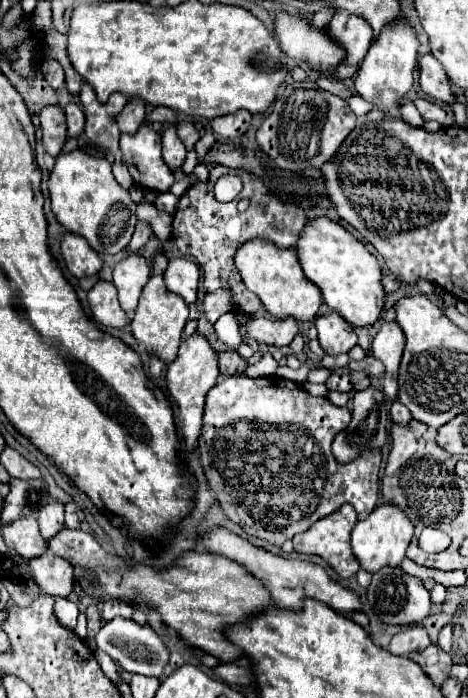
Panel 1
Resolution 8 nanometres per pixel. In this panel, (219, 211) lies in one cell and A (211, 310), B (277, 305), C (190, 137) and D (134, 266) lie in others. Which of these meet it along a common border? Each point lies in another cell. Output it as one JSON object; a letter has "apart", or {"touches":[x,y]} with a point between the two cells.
{"A":{"touches":[231,291]},"B":{"touches":[239,272]},"C":"apart","D":"apart"}

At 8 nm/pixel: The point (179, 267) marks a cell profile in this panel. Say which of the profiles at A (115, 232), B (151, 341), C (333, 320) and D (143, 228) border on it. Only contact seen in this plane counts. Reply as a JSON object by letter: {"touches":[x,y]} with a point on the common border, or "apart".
{"A":"apart","B":{"touches":[169,289]},"C":"apart","D":"apart"}

